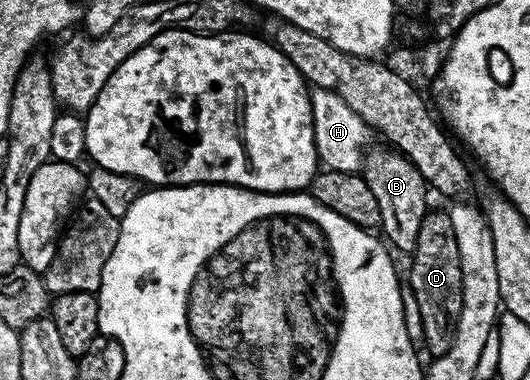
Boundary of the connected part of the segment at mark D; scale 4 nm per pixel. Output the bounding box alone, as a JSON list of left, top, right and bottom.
[406,210,462,357]

